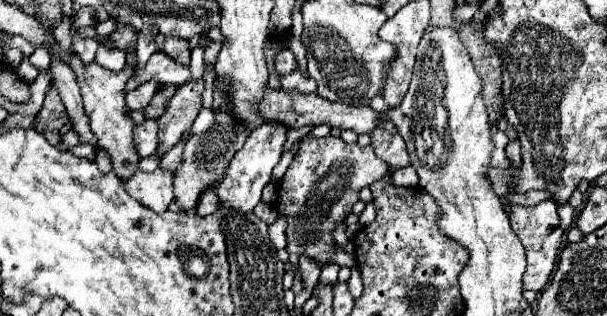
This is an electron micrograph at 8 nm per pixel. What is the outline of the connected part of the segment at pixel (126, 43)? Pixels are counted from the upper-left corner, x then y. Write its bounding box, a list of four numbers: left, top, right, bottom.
[111,25,137,67]

